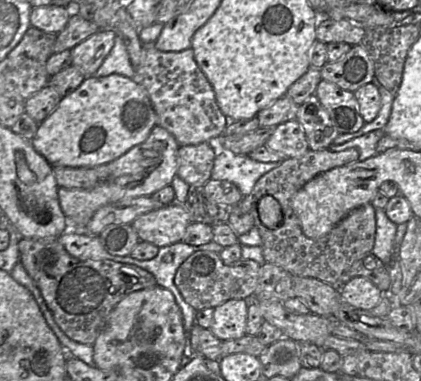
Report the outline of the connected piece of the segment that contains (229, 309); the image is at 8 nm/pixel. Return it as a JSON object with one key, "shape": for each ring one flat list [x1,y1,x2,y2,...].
{"shape":[[232,299,214,308,211,332,221,341,239,339,247,334,249,300]]}

